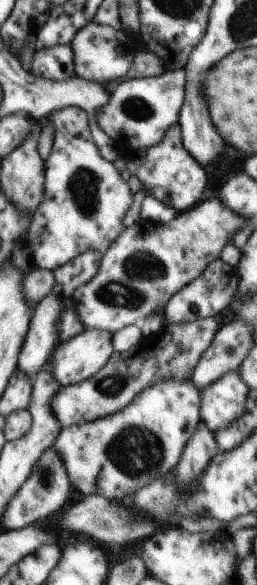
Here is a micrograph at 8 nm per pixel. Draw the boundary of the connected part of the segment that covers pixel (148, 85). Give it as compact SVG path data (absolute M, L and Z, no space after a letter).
M167 71L158 77L126 79L110 94L110 101L104 105L96 121L100 129L110 136L114 143L126 142L133 152L146 150L158 145L166 131L179 121L180 111L184 104L184 87L186 71Z

